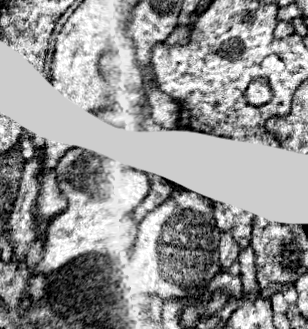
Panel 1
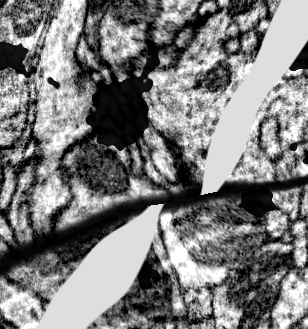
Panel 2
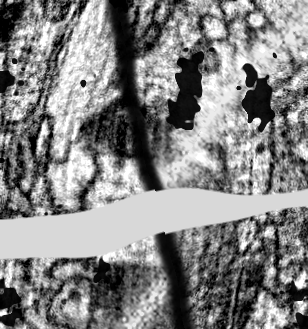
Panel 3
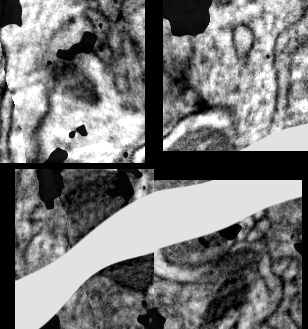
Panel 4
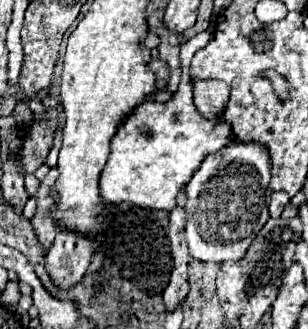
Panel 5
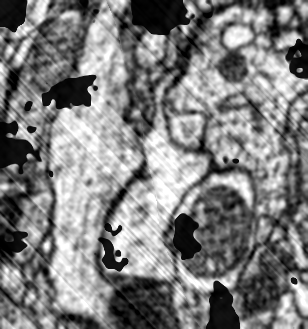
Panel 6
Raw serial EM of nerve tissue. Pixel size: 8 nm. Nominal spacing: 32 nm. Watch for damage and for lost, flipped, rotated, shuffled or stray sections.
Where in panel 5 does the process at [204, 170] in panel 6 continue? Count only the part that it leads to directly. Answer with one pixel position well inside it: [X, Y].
[154, 155]

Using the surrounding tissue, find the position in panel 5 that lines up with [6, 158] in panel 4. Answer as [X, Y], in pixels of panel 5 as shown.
[55, 168]

